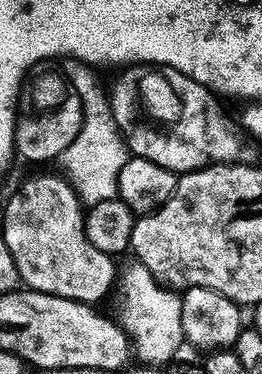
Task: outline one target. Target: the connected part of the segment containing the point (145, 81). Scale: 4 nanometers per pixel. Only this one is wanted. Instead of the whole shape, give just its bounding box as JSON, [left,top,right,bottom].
[110,68,244,174]

